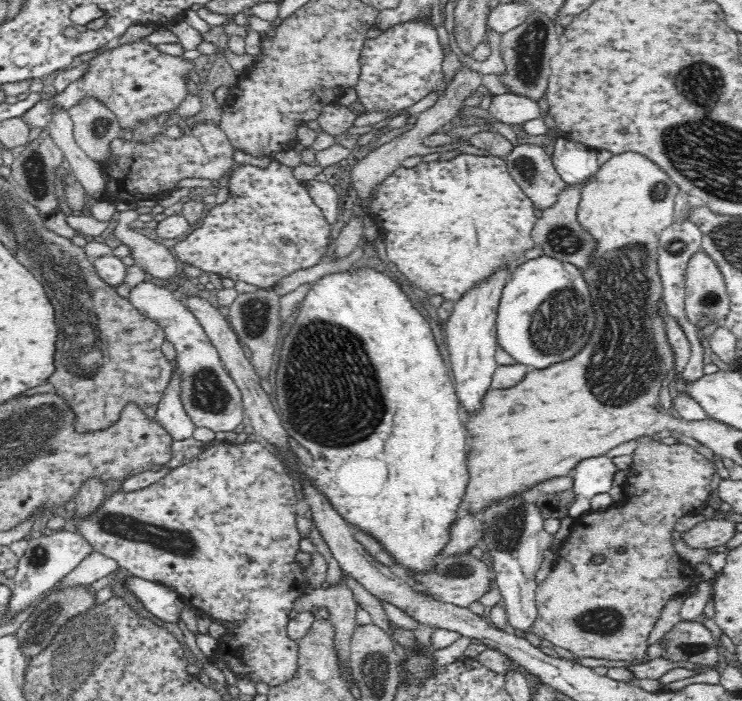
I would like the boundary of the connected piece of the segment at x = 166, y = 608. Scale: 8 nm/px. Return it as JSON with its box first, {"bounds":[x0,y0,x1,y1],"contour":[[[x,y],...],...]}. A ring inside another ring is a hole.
{"bounds":[129,578,184,621],"contour":[[[140,578],[129,581],[133,589],[150,612],[165,621],[176,621],[184,608],[184,602],[179,594],[161,584],[149,582]]]}

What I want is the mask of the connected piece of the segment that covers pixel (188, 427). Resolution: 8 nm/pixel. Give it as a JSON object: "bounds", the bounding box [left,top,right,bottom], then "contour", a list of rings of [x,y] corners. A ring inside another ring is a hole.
{"bounds":[155,374,194,442],"contour":[[[173,374],[171,384],[166,387],[158,404],[155,421],[170,435],[172,442],[193,438],[194,423],[184,410],[179,399],[180,381]]]}

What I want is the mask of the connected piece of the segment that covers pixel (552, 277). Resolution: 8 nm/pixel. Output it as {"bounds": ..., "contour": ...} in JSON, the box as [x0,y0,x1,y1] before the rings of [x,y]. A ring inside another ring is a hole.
{"bounds":[496,255,594,370],"contour":[[[541,255],[512,269],[497,310],[496,343],[516,363],[543,370],[580,353],[593,334],[594,322],[590,290],[580,268]]]}

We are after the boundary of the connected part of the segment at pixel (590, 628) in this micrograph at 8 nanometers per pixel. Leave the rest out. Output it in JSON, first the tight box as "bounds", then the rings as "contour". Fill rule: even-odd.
{"bounds":[532,439,716,660],"contour":[[[650,439],[638,443],[632,458],[627,480],[622,484],[625,496],[622,502],[604,511],[574,517],[570,538],[556,552],[548,577],[537,584],[538,618],[532,626],[533,632],[579,657],[602,660],[642,658],[648,647],[645,643],[648,634],[654,628],[664,604],[701,582],[693,564],[684,561],[675,551],[671,536],[677,518],[700,513],[706,507],[706,500],[712,492],[710,482],[716,476],[714,461],[690,446],[665,446]],[[620,546],[626,548],[624,554],[616,552]],[[594,554],[604,554],[606,562],[592,563],[590,557]]]}

